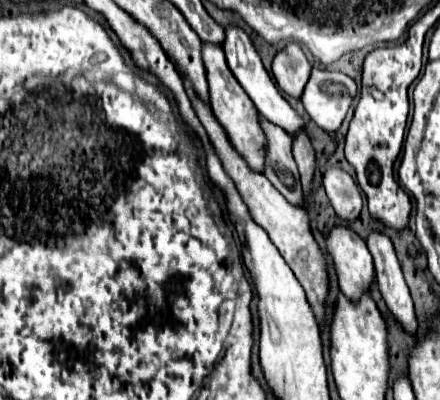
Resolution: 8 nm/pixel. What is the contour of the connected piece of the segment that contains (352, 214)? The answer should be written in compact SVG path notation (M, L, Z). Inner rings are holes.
M332 165L324 171L326 195L342 221L352 221L360 215L362 193L356 181L338 165Z

